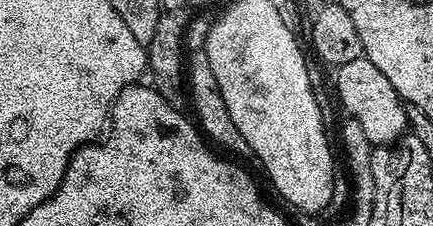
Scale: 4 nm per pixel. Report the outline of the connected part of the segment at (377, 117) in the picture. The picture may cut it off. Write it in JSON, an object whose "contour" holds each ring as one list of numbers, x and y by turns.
{"contour":[[361,57,341,64,335,71,335,90,339,93,339,102,348,111,350,117,361,124,365,136,372,147,389,146,399,141,408,129,407,106,398,92,389,84,382,66,374,66,368,58]]}

